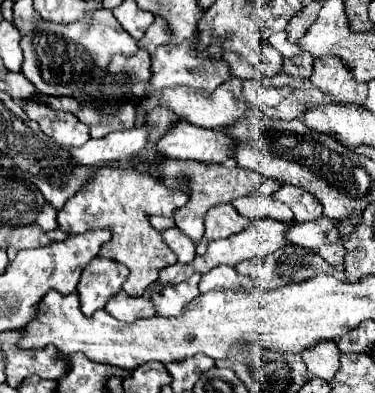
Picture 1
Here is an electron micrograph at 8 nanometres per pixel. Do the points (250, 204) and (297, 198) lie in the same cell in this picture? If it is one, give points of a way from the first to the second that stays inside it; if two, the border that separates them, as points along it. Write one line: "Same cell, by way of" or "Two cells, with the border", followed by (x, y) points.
Two cells, with the border (272, 196), (276, 201), (281, 201), (282, 203), (285, 203), (293, 211), (293, 222)

